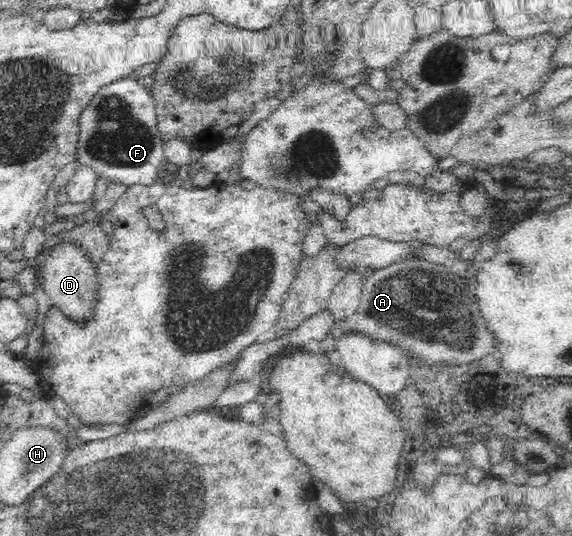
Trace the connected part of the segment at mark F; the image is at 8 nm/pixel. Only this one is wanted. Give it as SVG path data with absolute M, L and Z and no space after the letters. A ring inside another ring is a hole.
M131 76L103 86L80 112L76 161L91 167L108 181L151 186L167 170L155 109L150 91Z

